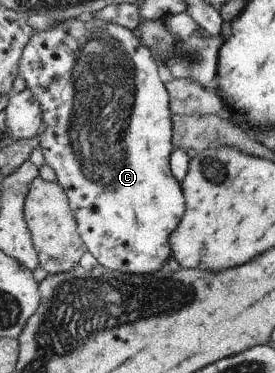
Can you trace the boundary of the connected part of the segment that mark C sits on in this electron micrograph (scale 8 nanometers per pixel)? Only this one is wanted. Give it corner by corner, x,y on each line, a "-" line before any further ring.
98,17
72,18
48,27
46,31
35,31
22,51
18,73
26,83
26,89
36,97
42,111
44,131
40,134
38,149
42,151
44,161
55,171
56,181
68,196
69,206
76,218
77,230
86,249
96,261
112,271
132,273
132,275
148,275
158,271
171,259
170,234
180,223
185,212
185,199
181,183
172,173
169,157
174,149
171,139
173,123
170,111
169,93
158,75
158,66
149,49
134,35
133,31
116,23
106,23

